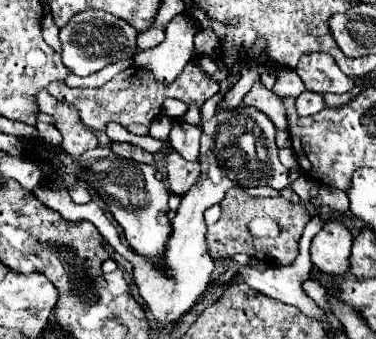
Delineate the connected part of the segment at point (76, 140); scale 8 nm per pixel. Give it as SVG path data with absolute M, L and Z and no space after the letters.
M42 89L36 99L40 111L50 115L54 119L54 127L62 133L62 151L66 151L74 161L78 161L84 151L98 147L96 135L78 119L78 111L74 111L74 107L68 103L58 103L46 89Z

